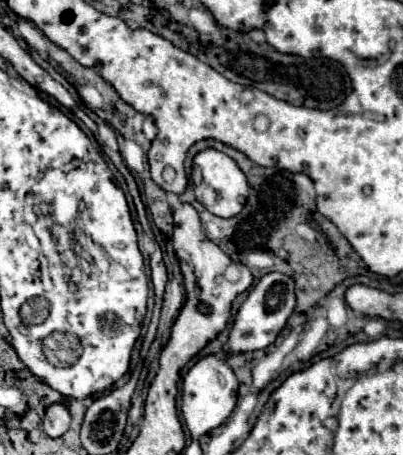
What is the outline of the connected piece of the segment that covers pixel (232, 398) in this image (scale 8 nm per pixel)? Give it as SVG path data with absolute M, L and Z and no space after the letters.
M207 355L207 357L199 359L183 379L181 399L183 399L181 401L181 415L183 415L185 425L191 431L193 439L199 439L201 435L223 425L237 403L235 375L229 369L229 365L225 363L225 359L217 357L217 355Z

